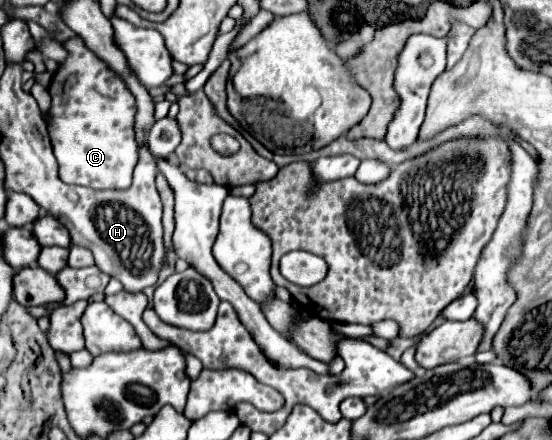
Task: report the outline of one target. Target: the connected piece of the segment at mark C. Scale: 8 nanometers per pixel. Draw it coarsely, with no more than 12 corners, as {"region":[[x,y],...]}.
{"region":[[86,48],[48,86],[42,116],[60,180],[130,188],[136,98]]}

